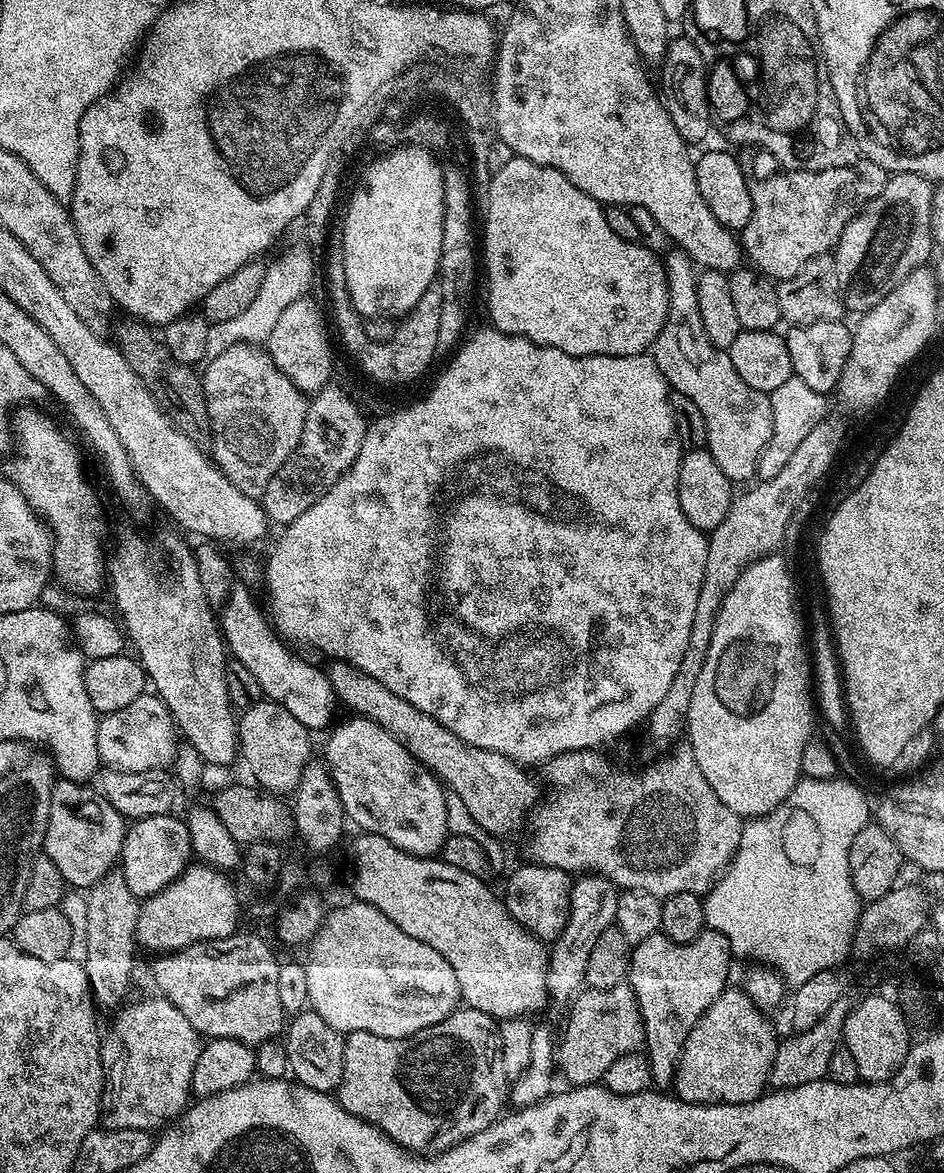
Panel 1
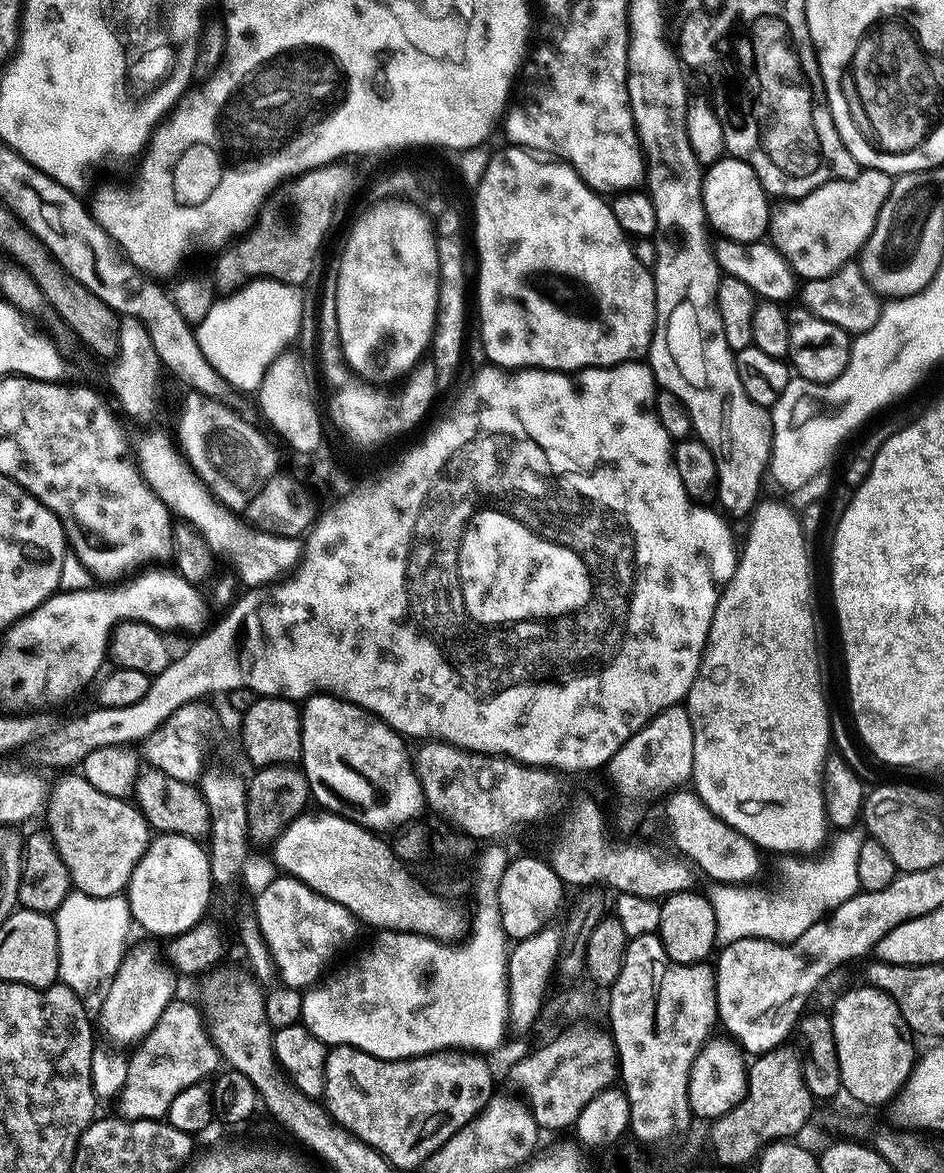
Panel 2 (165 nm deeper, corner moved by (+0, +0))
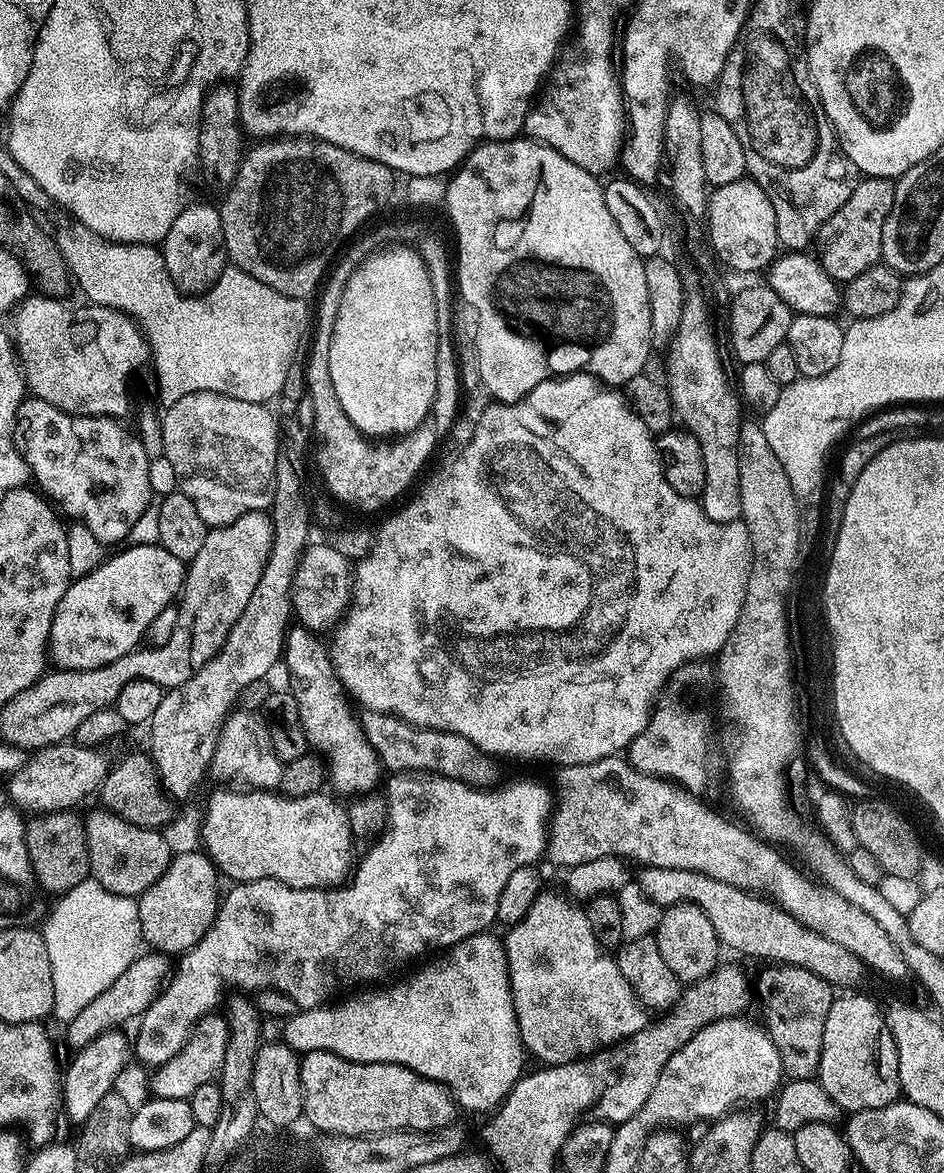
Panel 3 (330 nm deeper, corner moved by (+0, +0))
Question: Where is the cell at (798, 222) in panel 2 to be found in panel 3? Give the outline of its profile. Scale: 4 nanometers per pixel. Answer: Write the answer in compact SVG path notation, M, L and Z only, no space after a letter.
M883 176L861 179L854 194L850 194L846 202L842 202L842 206L830 214L825 224L820 225L814 241L814 252L830 278L847 282L858 278L858 274L862 274L862 270L871 264L881 263L882 226L886 226L886 218L894 206L895 189L895 183Z

